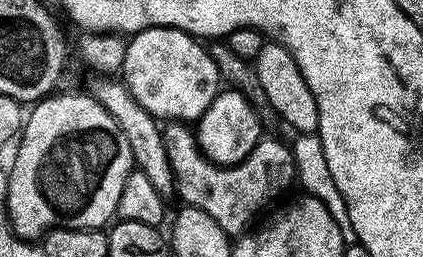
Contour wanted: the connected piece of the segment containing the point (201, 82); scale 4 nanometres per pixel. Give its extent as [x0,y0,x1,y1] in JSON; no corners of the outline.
[121,28,221,124]

